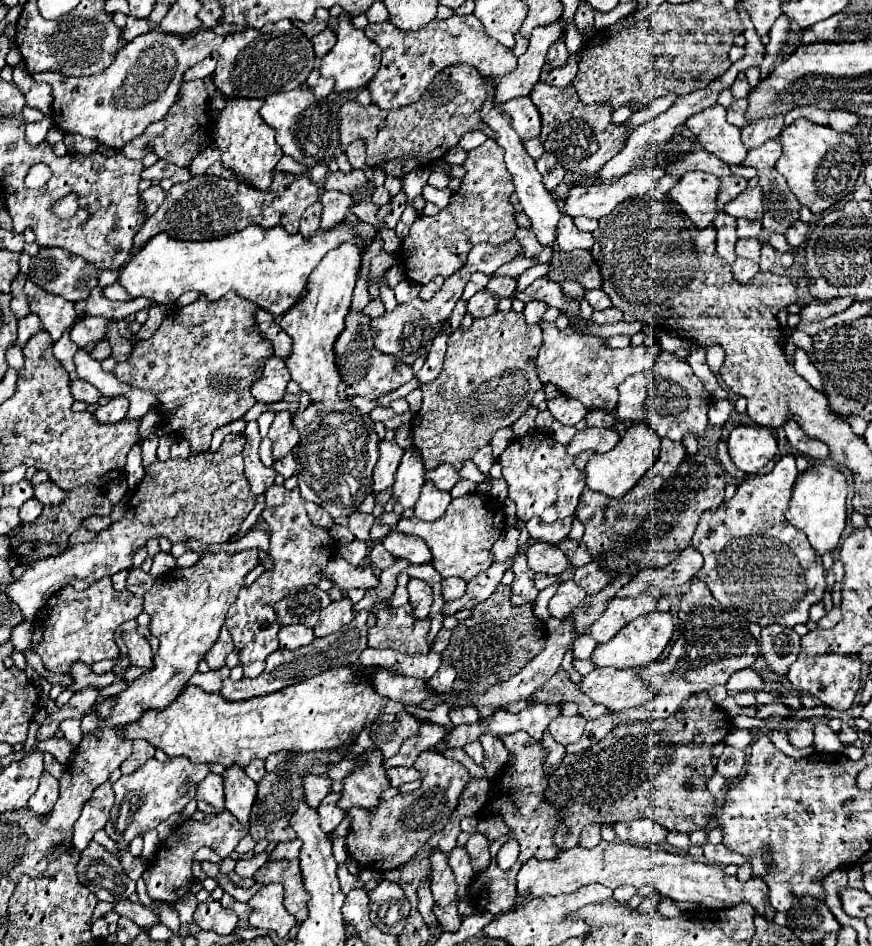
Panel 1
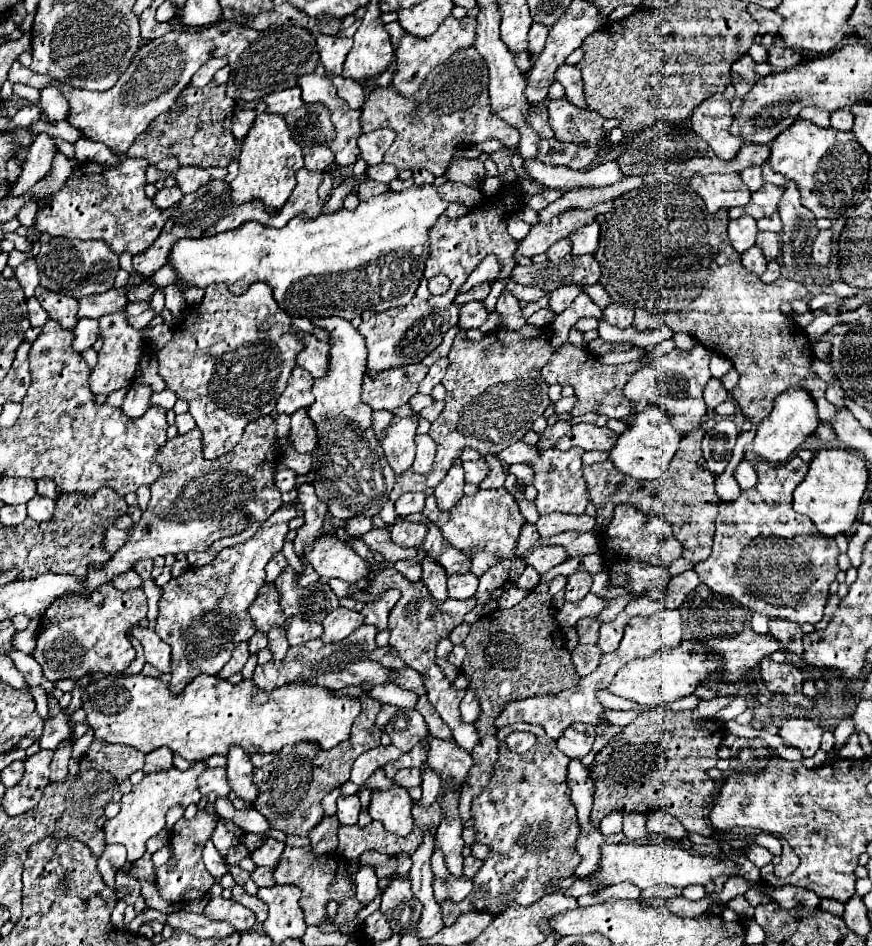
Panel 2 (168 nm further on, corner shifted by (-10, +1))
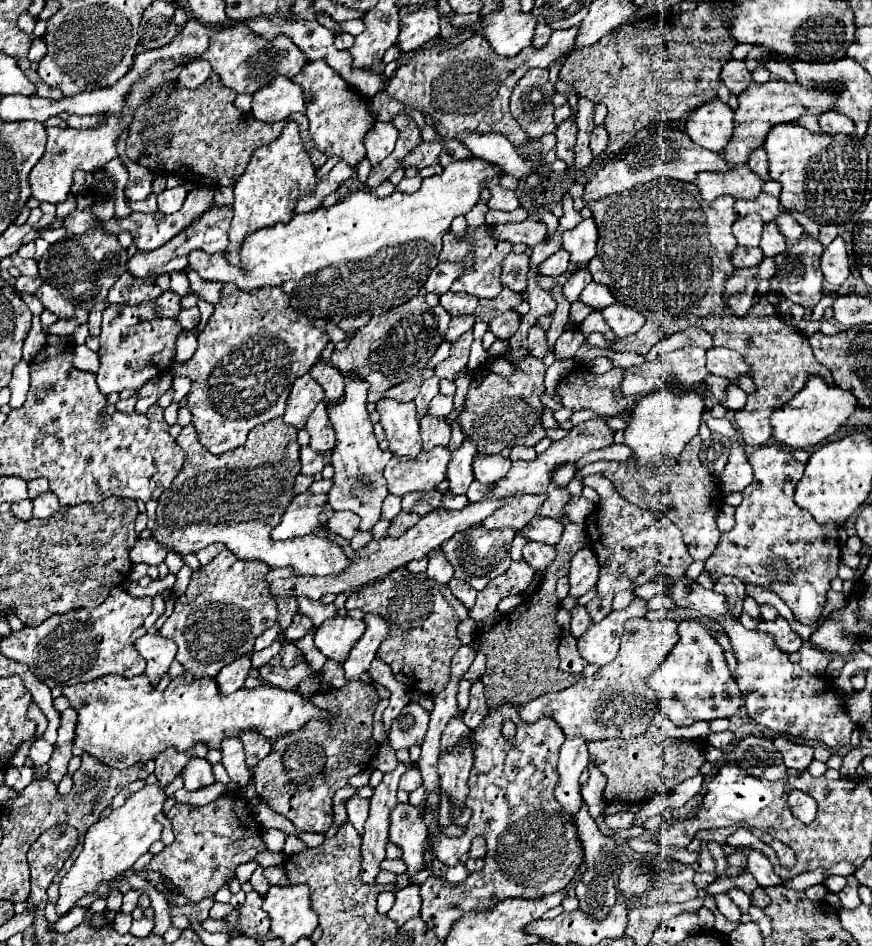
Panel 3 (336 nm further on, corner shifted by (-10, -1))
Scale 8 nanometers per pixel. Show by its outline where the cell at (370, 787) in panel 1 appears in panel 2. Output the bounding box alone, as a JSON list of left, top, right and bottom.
[369,783,413,835]

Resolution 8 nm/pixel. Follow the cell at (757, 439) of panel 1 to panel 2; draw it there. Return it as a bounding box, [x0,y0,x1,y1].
[753,387,819,463]

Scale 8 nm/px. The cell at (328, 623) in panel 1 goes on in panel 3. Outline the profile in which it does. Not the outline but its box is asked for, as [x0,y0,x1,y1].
[315,617,365,663]

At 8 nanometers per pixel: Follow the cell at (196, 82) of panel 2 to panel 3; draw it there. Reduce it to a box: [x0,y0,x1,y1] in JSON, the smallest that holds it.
[179,59,211,89]

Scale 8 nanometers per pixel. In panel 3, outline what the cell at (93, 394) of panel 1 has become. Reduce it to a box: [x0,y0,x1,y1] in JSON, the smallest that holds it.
[97,301,183,395]

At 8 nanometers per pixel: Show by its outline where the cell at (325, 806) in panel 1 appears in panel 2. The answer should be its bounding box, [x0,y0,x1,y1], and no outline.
[337,795,359,825]

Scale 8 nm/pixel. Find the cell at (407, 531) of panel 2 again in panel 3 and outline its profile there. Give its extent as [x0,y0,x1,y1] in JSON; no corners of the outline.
[389,511,419,537]

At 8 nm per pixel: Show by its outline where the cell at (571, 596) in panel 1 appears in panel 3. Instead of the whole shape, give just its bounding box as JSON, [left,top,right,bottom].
[569,547,599,597]

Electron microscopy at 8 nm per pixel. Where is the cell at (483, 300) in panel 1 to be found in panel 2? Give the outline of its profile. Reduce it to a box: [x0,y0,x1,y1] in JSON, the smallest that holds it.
[459,301,489,329]

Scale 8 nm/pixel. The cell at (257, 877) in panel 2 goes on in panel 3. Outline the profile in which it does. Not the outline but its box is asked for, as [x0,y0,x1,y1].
[265,865,289,885]

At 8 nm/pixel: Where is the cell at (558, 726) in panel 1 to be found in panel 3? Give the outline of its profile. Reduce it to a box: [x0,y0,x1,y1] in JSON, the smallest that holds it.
[553,737,589,821]

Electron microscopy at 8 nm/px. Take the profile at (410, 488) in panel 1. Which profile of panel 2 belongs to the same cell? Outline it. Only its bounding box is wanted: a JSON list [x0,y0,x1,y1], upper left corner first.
[411,435,435,475]

